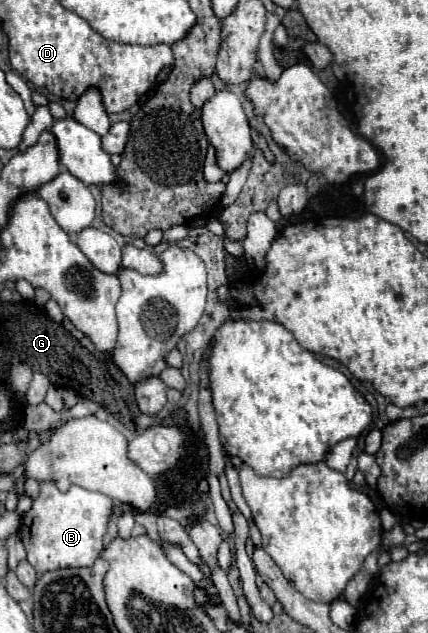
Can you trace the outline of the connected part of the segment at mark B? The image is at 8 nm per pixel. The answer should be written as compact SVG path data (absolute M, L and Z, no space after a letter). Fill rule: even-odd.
M41 481L39 487L41 491L33 499L33 507L23 515L19 529L27 549L27 561L39 575L65 567L91 567L103 551L103 535L113 515L113 499L79 485L71 485L69 491L63 493L57 489L55 481Z

